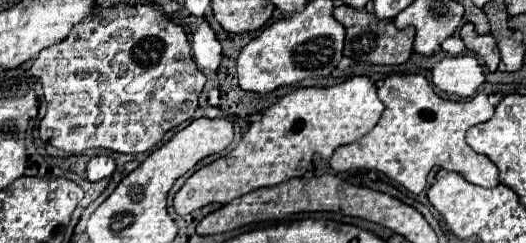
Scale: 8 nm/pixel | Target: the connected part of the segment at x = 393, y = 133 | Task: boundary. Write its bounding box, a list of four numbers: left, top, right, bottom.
[329,75,499,195]

